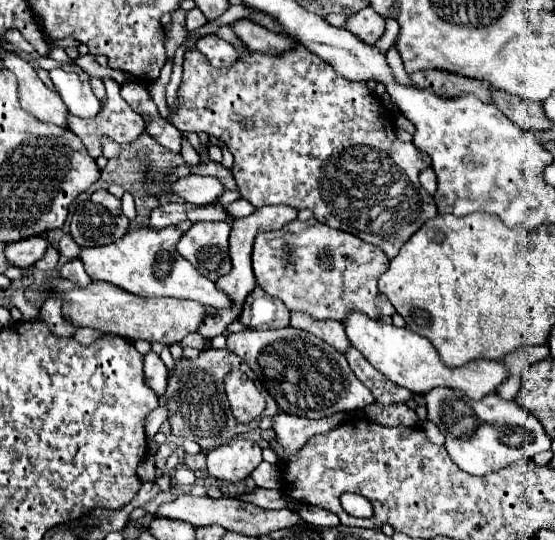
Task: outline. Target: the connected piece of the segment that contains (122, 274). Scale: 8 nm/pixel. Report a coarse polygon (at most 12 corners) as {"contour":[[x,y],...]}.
{"contour":[[143,227],[81,253],[91,279],[133,295],[233,309],[177,253],[183,231]]}

